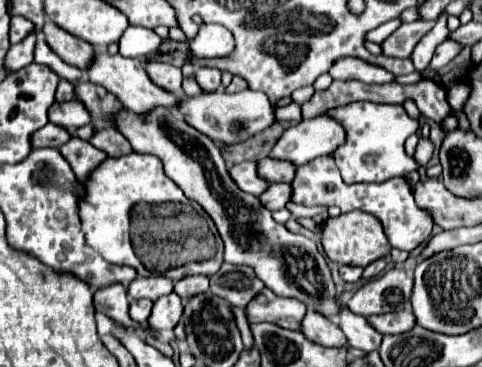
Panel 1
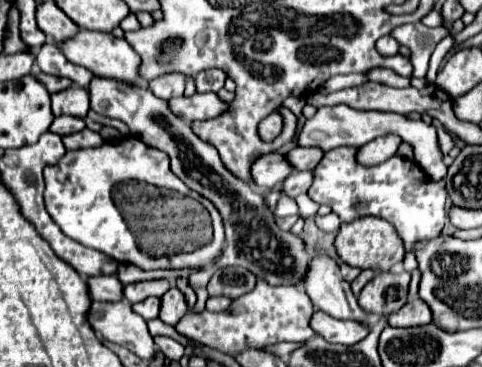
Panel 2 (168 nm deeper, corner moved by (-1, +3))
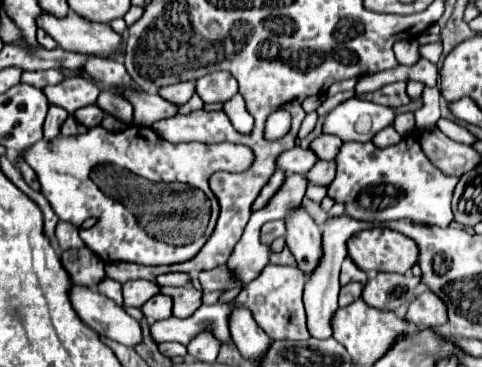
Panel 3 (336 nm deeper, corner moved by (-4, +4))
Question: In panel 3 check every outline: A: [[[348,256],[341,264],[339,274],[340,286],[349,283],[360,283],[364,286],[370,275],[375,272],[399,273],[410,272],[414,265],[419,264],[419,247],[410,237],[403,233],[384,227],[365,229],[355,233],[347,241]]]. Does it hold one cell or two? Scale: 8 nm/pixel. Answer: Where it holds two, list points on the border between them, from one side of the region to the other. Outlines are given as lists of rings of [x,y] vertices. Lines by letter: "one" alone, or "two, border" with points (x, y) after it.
A: two, border (348, 256), (359, 266), (369, 275)

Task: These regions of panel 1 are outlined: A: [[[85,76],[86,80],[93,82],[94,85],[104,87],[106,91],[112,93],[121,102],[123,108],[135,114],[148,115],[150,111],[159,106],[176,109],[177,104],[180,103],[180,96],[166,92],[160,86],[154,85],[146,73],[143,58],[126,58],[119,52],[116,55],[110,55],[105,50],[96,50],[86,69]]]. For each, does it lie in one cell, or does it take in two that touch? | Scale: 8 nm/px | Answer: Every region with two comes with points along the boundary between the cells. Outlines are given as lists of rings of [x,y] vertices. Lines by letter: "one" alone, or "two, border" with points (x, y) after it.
A: one

